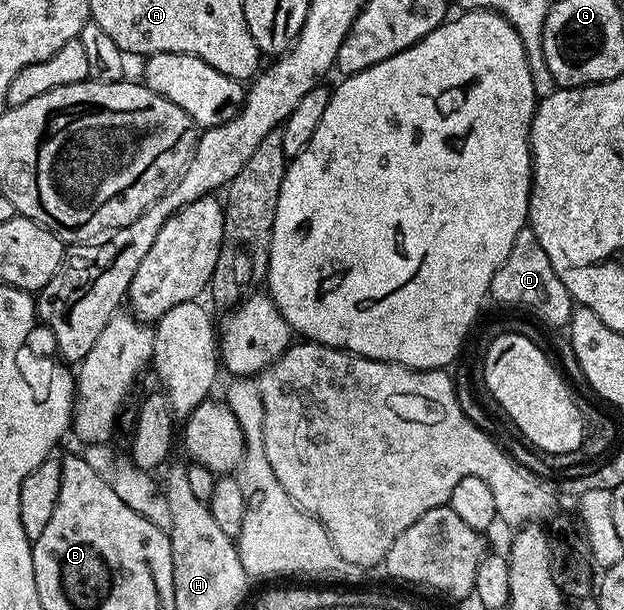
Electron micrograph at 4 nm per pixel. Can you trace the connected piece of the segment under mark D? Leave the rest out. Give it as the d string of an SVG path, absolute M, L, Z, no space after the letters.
M525 228L514 236L514 248L510 248L510 256L494 272L489 295L497 298L504 306L517 306L520 310L529 310L540 322L548 326L567 327L572 319L574 303L570 292L566 292L566 284L558 280L558 272L554 272L554 264L550 264L550 256L538 244L538 236L534 236L531 228Z

